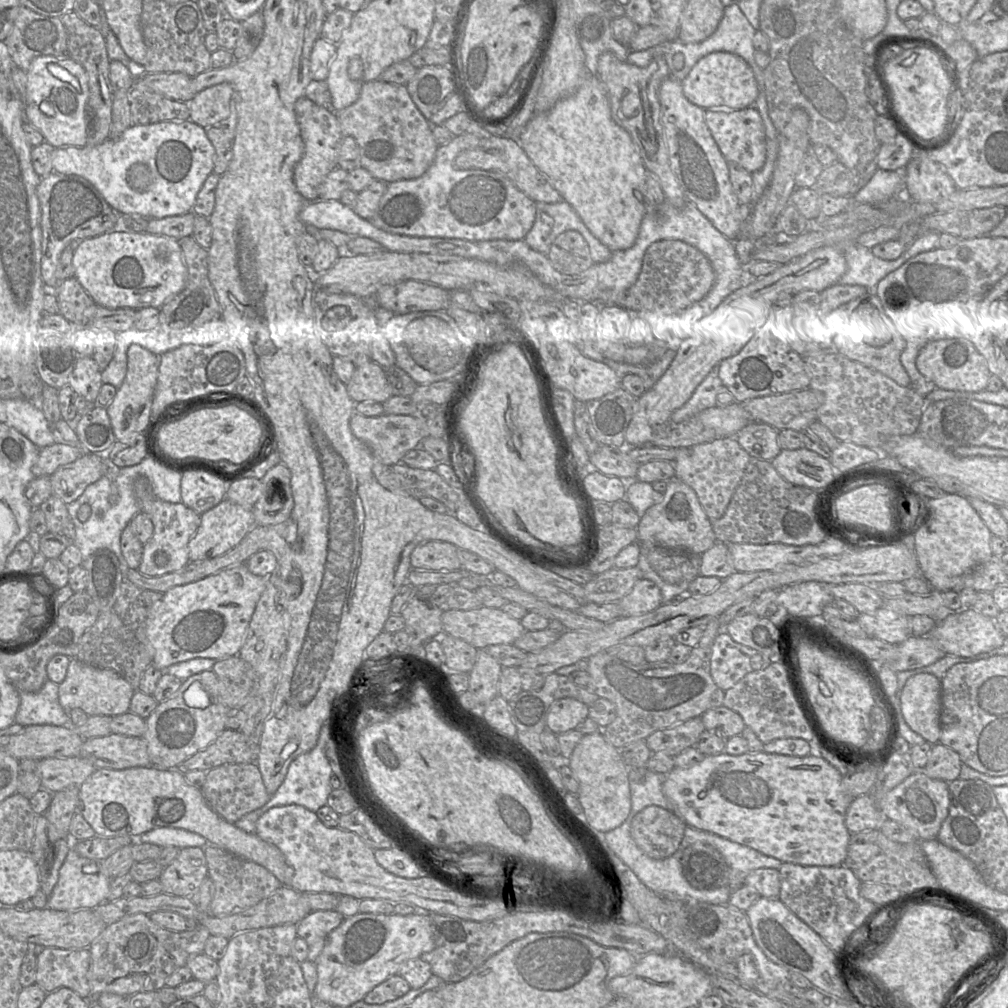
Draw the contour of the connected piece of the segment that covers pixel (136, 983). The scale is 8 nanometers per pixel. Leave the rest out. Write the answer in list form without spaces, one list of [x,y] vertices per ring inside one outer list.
[[[134,914],[108,925],[88,947],[90,967],[88,982],[90,1000],[102,993],[125,997],[140,992],[158,991],[177,969],[186,966],[192,957],[203,953],[210,933],[199,924],[192,930],[174,932],[153,922],[149,915]]]

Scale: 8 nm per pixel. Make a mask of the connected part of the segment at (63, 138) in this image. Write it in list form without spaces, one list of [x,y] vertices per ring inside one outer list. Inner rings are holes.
[[[43,55],[31,61],[26,71],[26,115],[29,122],[36,127],[44,137],[45,142],[53,147],[87,145],[87,101],[89,98],[88,76],[85,69],[71,58],[58,58],[51,55]],[[49,101],[54,108],[53,116],[46,116],[40,110],[40,104]]]

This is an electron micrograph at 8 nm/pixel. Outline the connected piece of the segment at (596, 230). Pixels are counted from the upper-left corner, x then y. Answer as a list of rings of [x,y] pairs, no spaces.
[[[587,69],[586,78],[583,84],[576,90],[576,92],[559,100],[548,112],[534,115],[532,119],[527,123],[523,134],[516,142],[521,145],[534,165],[546,177],[551,185],[560,193],[562,199],[568,202],[575,209],[591,233],[605,246],[614,252],[617,250],[628,249],[634,244],[638,236],[641,221],[646,213],[645,181],[649,172],[643,163],[638,147],[633,142],[630,134],[613,120],[608,95],[597,75],[591,74]]]

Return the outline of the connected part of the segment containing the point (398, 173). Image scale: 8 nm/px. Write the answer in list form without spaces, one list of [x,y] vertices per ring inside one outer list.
[[[379,79],[367,82],[353,104],[335,113],[342,135],[353,137],[358,145],[361,167],[368,170],[376,180],[391,183],[416,179],[422,176],[434,161],[439,146],[434,139],[432,125],[414,104],[405,85]]]

